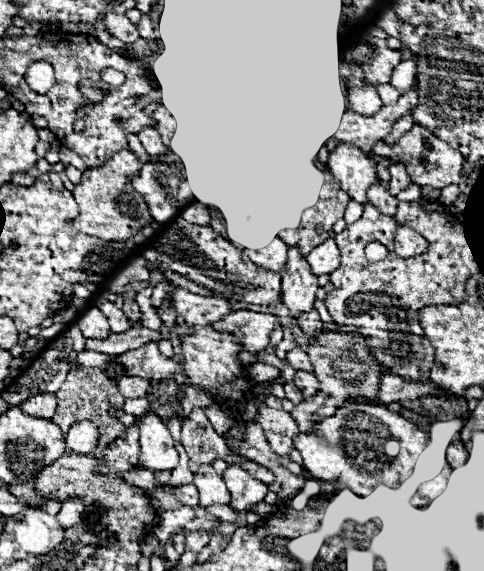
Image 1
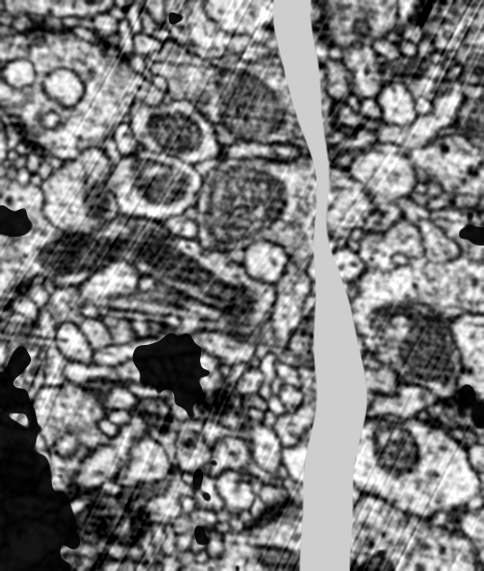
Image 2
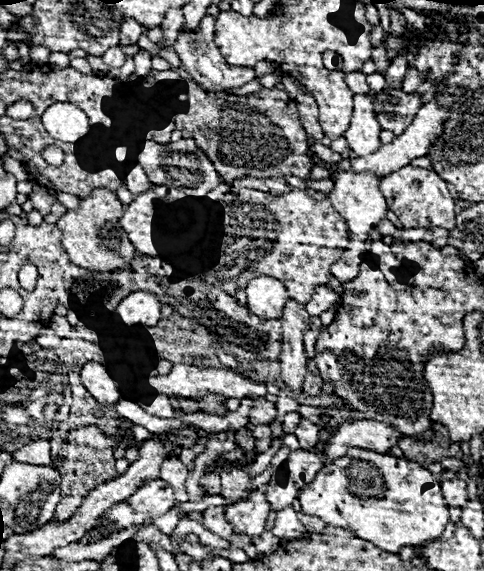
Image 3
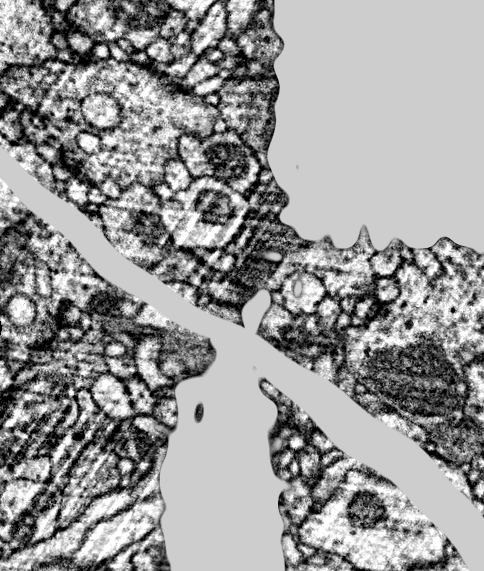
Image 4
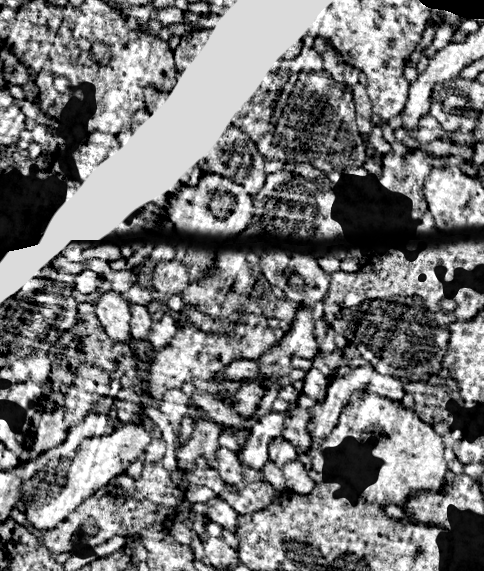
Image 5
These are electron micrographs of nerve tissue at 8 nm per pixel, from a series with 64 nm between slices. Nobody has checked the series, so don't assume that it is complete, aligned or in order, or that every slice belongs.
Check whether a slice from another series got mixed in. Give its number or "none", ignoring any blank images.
none

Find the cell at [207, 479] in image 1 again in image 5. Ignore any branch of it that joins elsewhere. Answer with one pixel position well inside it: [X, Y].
[230, 468]

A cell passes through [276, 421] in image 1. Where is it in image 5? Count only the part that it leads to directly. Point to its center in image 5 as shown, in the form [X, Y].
[281, 452]

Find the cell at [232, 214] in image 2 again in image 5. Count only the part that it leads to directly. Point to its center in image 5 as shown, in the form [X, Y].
[296, 227]

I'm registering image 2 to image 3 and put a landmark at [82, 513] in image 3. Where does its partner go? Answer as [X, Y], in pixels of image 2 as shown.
[73, 479]

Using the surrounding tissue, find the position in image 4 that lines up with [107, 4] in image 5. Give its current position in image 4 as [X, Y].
[132, 65]

